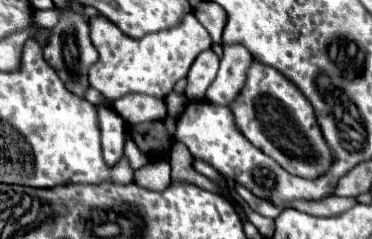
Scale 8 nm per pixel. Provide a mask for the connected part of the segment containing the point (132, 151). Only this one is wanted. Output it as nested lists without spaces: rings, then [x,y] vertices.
[[[127,141],[127,159],[129,159],[129,163],[131,163],[133,169],[139,169],[145,163],[149,163],[149,157],[141,155],[141,151],[137,149],[137,145],[133,141]]]

